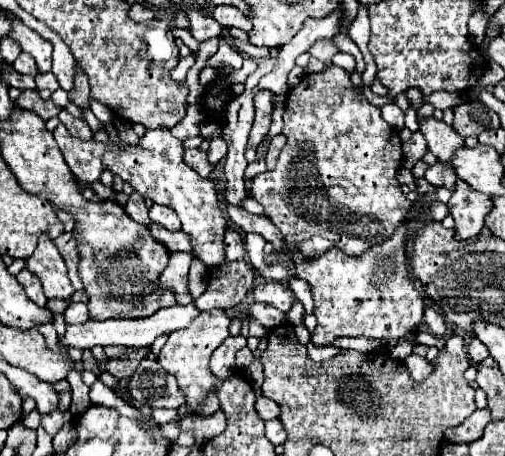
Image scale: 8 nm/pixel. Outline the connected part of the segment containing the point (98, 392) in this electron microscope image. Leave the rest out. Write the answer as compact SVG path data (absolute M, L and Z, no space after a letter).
M96 379L96 383L90 387L90 401L96 405L106 405L106 407L114 407L116 411L120 411L126 417L138 417L138 409L134 409L132 405L128 405L126 401L122 401L110 387L106 387L100 379Z

